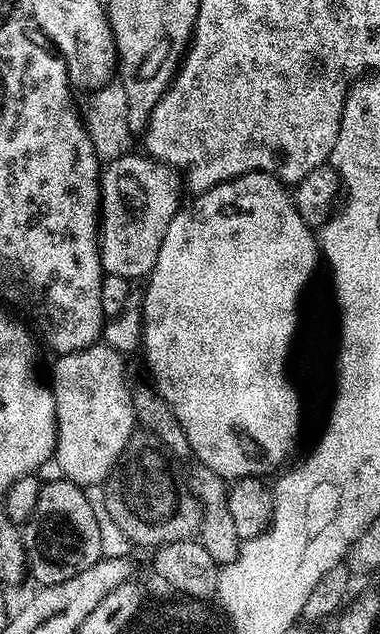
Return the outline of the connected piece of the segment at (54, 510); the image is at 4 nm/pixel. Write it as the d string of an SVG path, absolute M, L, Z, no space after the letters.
M67 478L41 484L39 499L21 533L29 574L35 575L42 585L68 581L103 558L99 526L86 492Z

